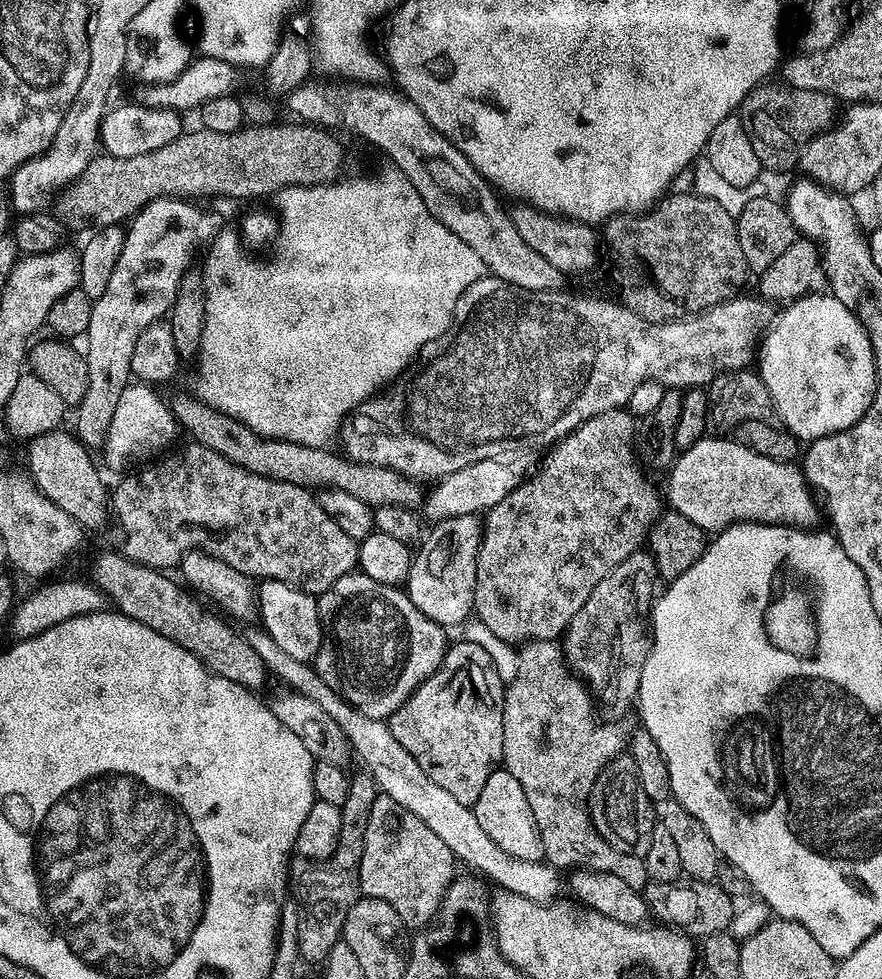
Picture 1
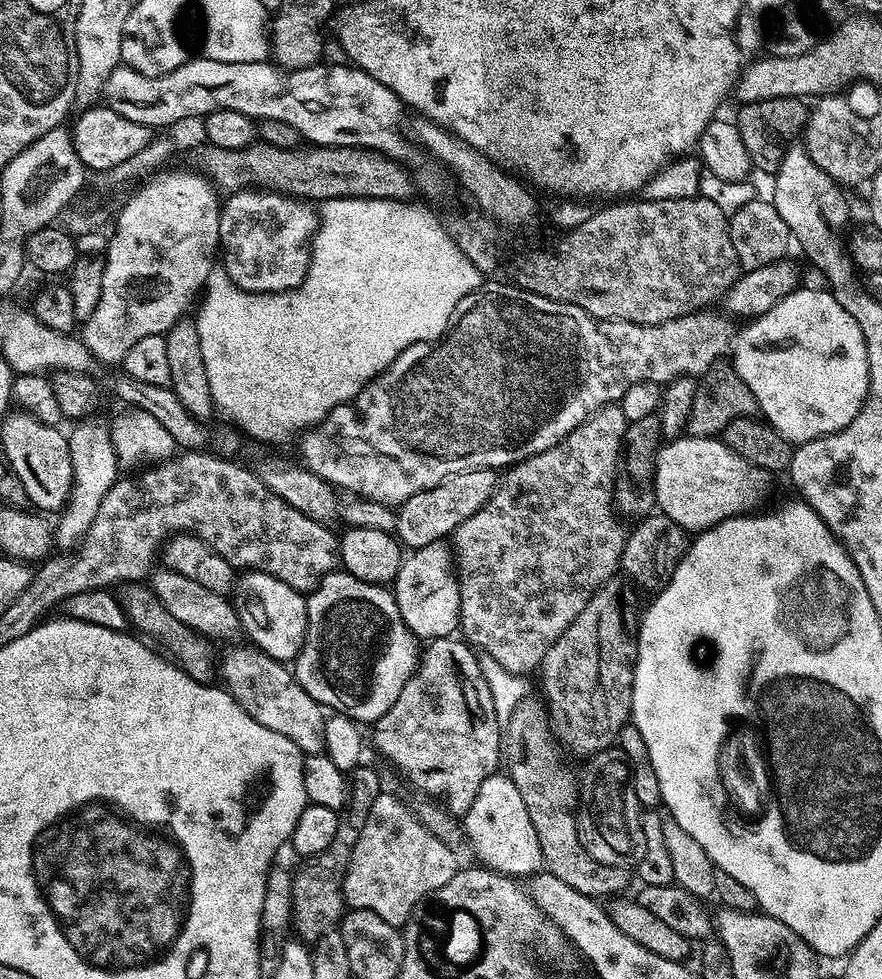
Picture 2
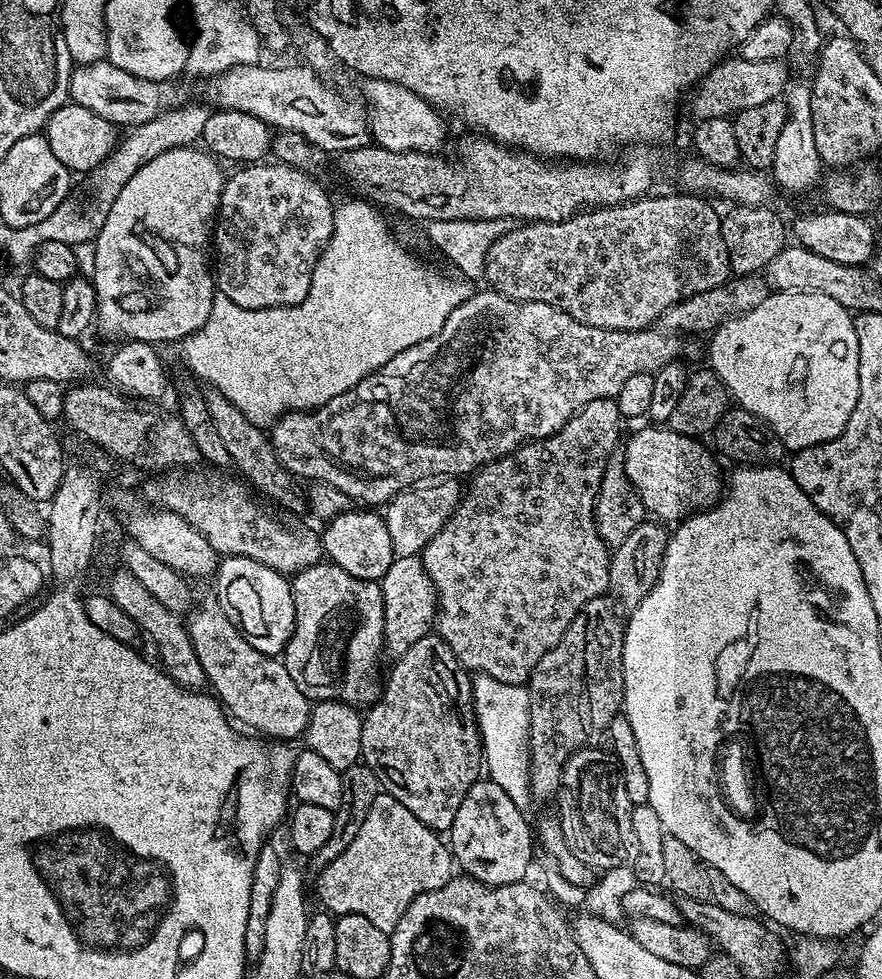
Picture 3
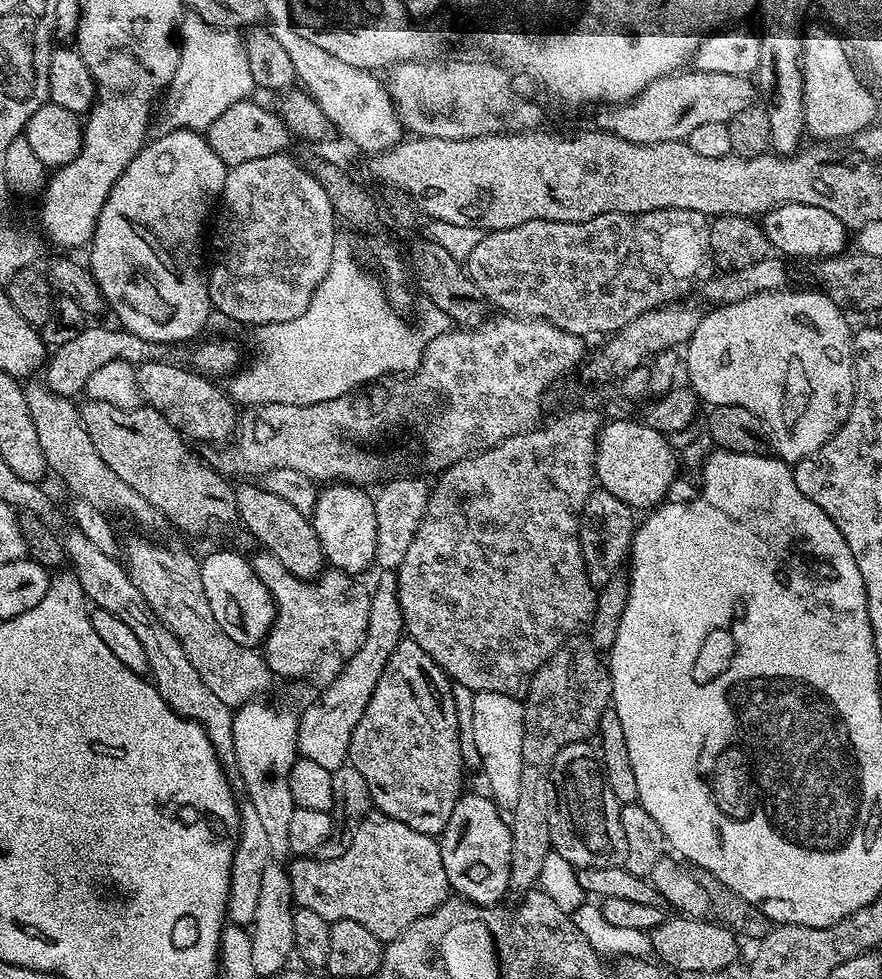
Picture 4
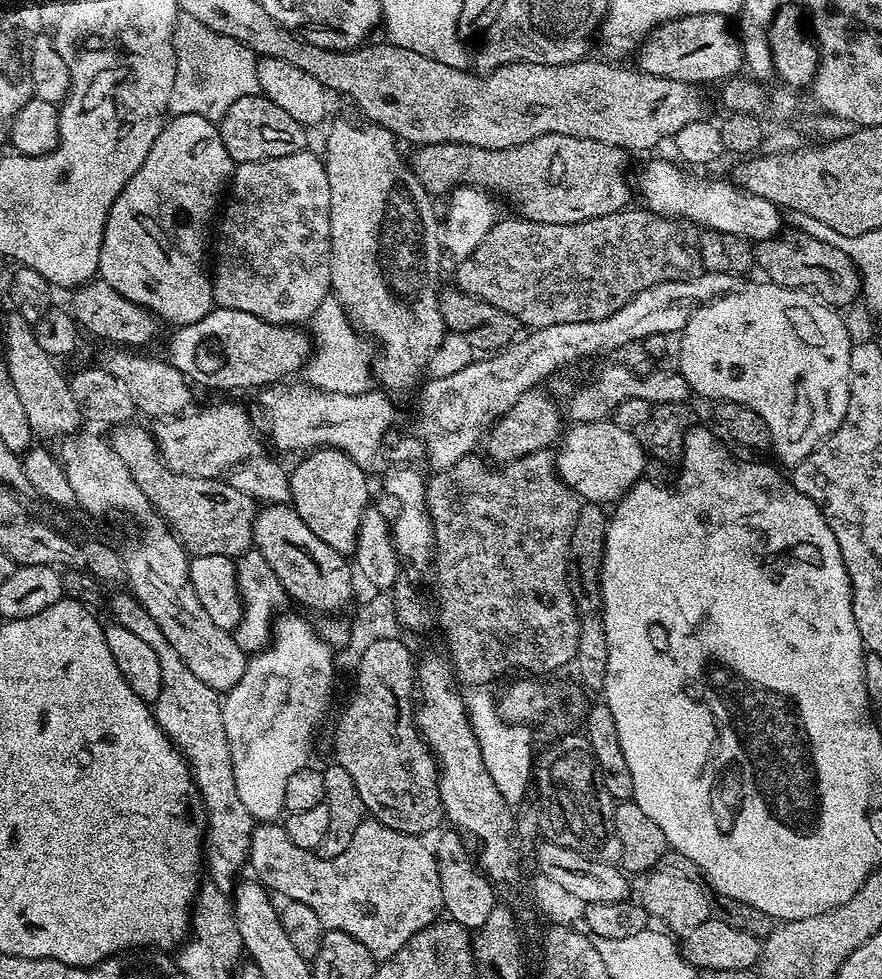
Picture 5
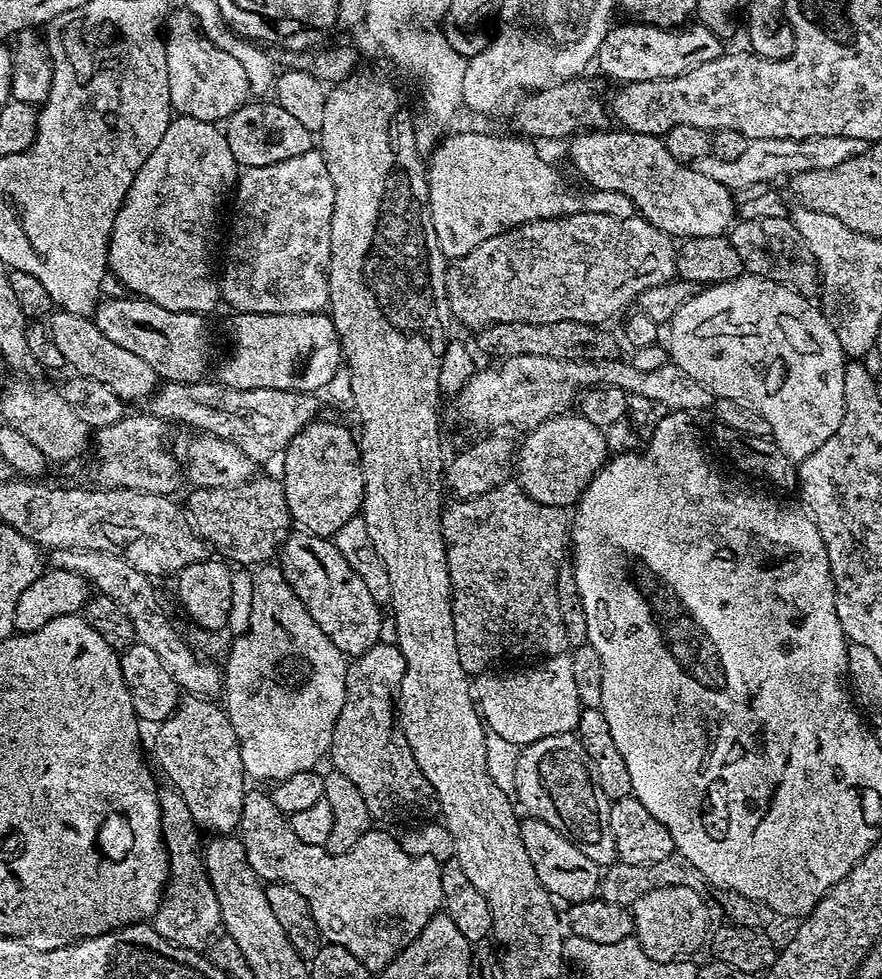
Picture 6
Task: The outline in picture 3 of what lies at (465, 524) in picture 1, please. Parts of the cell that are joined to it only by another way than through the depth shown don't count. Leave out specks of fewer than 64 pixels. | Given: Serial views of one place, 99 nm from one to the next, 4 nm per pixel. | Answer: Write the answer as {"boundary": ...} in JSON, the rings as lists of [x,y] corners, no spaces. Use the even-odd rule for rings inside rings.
{"boundary":[[[419,555],[410,557],[397,556],[392,561],[390,570],[379,580],[384,607],[384,652],[398,658],[414,646],[423,636],[433,631],[438,611],[436,587],[426,574],[423,559]]]}

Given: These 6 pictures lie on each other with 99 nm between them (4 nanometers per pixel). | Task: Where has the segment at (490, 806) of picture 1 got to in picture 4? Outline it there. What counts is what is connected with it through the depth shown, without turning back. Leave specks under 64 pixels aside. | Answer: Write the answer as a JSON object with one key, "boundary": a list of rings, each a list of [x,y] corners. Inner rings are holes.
{"boundary":[[[469,791],[467,794],[461,795],[460,801],[454,806],[454,814],[450,814],[450,822],[446,822],[446,826],[444,827],[443,832],[440,833],[438,839],[440,842],[440,853],[442,854],[442,866],[446,866],[446,878],[448,879],[448,887],[451,889],[453,893],[459,899],[462,900],[467,900],[469,904],[479,904],[480,907],[482,908],[490,908],[496,905],[499,905],[499,900],[503,898],[504,895],[507,894],[507,892],[510,892],[510,885],[509,885],[509,880],[510,880],[510,866],[512,865],[512,829],[510,827],[509,821],[506,819],[505,813],[502,811],[501,807],[499,804],[496,803],[495,800],[492,799],[491,795],[488,794],[483,794],[484,796],[479,796],[478,793]]]}

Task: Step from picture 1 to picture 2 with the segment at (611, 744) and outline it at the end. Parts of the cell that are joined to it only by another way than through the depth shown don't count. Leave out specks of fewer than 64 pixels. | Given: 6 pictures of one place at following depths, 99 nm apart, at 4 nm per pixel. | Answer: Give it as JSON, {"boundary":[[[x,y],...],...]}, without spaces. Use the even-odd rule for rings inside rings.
{"boundary":[[[525,698],[516,708],[512,709],[502,728],[502,760],[506,765],[506,775],[518,786],[518,794],[522,794],[522,802],[526,802],[526,810],[530,814],[530,822],[534,822],[534,830],[538,833],[538,842],[542,845],[544,868],[554,878],[562,878],[566,886],[574,886],[582,894],[593,898],[613,897],[620,894],[628,884],[629,869],[614,864],[599,864],[599,862],[584,849],[584,843],[578,838],[576,829],[576,814],[578,807],[578,776],[568,772],[566,765],[560,761],[561,745],[554,739],[550,727],[550,717],[545,705],[539,699]]]}

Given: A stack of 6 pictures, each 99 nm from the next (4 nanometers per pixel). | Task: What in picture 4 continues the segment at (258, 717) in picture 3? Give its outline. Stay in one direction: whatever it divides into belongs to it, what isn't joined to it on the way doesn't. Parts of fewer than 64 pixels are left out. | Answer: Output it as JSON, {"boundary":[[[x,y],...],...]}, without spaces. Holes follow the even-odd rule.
{"boundary":[[[132,540],[128,544],[126,567],[134,586],[142,590],[142,598],[150,602],[160,621],[182,642],[186,658],[190,658],[190,666],[198,670],[198,678],[210,686],[217,698],[222,698],[228,708],[235,710],[241,704],[263,697],[260,695],[271,686],[274,674],[256,648],[234,642],[234,638],[230,638],[230,634],[214,622],[210,602],[206,602],[206,590],[202,588],[200,560],[197,557],[179,552],[176,548],[167,548],[164,544]]]}

